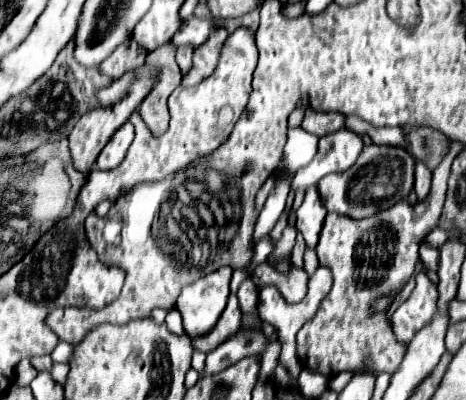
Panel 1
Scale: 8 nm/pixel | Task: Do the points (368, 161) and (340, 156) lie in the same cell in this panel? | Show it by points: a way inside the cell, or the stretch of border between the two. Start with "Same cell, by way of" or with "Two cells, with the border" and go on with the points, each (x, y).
Two cells, with the border (316, 186), (322, 177), (351, 169), (365, 146)

